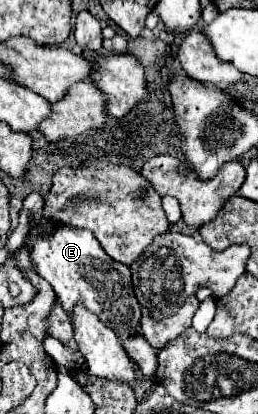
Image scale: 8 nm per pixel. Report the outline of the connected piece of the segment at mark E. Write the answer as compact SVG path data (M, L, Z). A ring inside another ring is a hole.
M59 226L49 236L37 236L31 230L25 244L31 246L31 260L37 266L37 274L53 286L57 300L67 314L73 314L75 306L83 304L89 312L97 314L105 326L115 330L119 340L127 340L137 334L141 304L131 284L131 270L129 266L111 260L89 230Z

